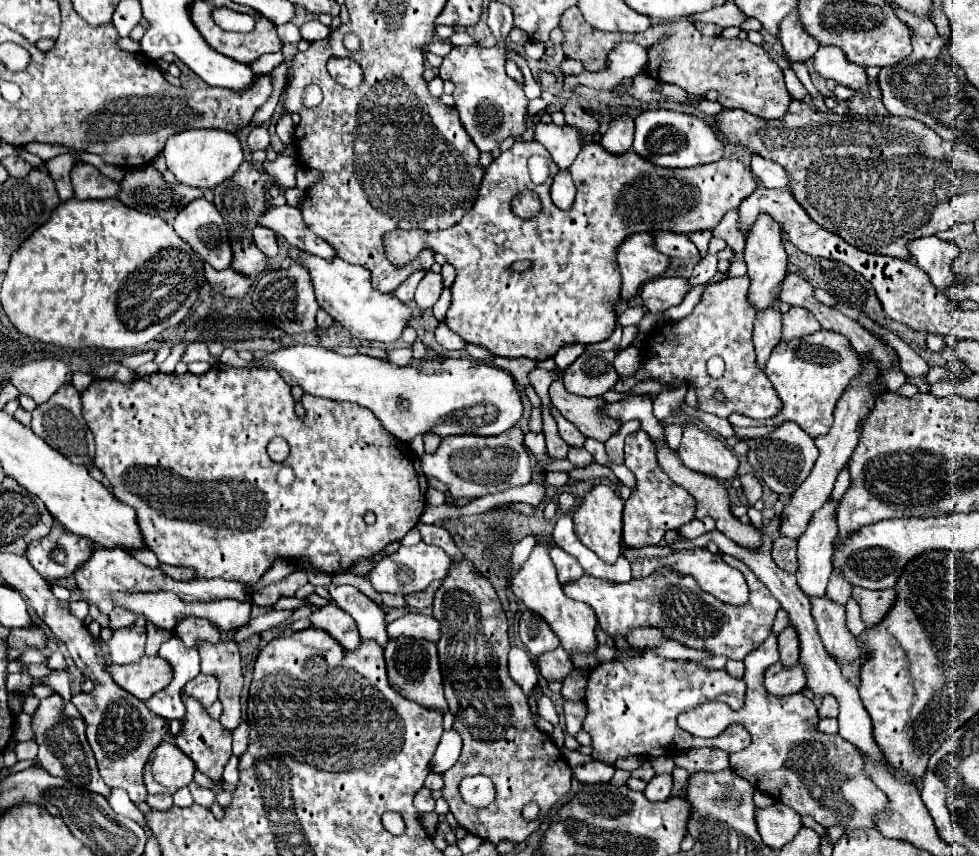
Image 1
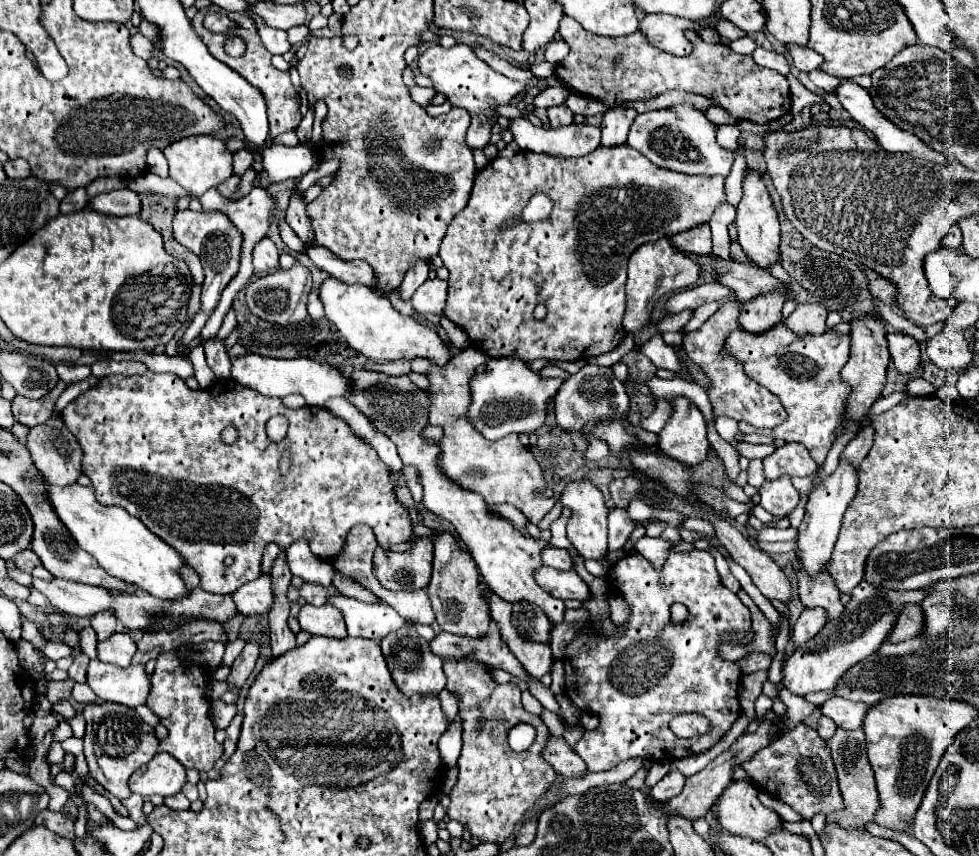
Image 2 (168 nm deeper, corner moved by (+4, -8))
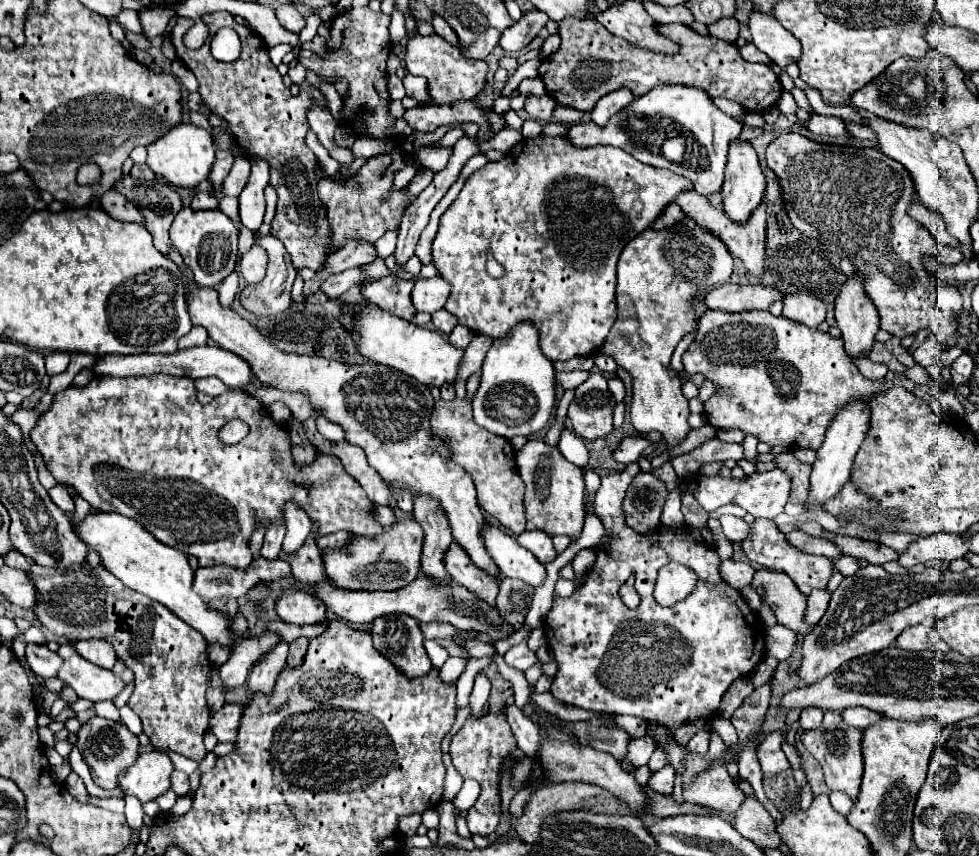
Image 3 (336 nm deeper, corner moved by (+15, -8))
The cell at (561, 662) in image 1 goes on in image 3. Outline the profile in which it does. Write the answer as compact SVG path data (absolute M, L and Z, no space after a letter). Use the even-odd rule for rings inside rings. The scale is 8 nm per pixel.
M449 547L449 553L445 553L445 569L451 573L455 583L463 585L465 589L469 589L469 593L477 595L481 601L495 607L495 597L499 589L497 581L493 581L487 573L477 569L463 547Z

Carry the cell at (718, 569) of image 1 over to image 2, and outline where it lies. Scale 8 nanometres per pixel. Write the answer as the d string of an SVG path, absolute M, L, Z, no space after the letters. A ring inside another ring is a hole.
M692 549L686 553L672 553L662 571L654 571L654 567L644 555L628 553L608 569L608 577L612 577L614 587L630 607L628 621L624 625L618 625L618 633L614 637L598 635L598 631L590 621L588 609L564 611L564 623L580 625L580 635L576 635L568 643L564 653L566 695L578 709L586 713L596 713L600 717L598 729L586 731L584 737L576 743L574 751L584 759L588 771L608 771L614 769L620 761L626 761L630 757L672 761L708 751L724 737L724 733L740 717L738 687L742 671L736 661L722 659L718 649L720 649L720 637L724 633L728 635L734 631L744 631L740 645L748 645L752 641L748 607L738 599L736 593L732 593L728 587L722 585L714 565L714 555L710 551ZM672 603L688 605L688 619L682 621L680 625L674 625L670 619ZM680 713L704 715L710 721L710 731L690 739L676 737L670 731L668 721Z

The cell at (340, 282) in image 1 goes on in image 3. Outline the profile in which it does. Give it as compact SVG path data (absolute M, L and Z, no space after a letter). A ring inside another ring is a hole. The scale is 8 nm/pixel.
M337 299L341 315L349 317L347 331L353 337L355 349L361 357L383 363L393 369L399 369L423 385L435 385L441 387L445 381L453 383L457 375L457 365L463 357L463 349L455 349L441 333L429 329L429 327L417 327L401 317L393 317L391 313L385 313L381 307L371 303L347 303Z

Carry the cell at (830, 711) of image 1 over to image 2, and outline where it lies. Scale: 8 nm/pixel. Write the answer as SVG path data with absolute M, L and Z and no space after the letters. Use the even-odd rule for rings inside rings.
M832 697L822 705L822 715L830 717L842 729L858 729L868 713L866 703L854 703L842 697Z

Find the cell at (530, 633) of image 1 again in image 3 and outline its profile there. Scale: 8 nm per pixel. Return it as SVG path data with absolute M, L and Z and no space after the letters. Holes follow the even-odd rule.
M505 577L499 585L497 609L499 609L501 617L505 617L505 621L509 621L509 625L519 629L525 621L529 607L531 607L531 599L533 599L531 585Z

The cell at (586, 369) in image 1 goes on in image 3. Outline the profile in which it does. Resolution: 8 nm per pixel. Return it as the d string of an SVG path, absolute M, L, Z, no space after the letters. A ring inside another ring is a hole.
M591 373L587 381L575 387L575 397L569 405L569 421L573 431L583 439L599 439L613 429L615 397L607 389L607 377Z

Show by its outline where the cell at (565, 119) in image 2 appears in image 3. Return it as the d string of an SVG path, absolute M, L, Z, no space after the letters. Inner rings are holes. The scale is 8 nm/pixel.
M543 95L543 97L527 97L525 111L529 113L531 119L535 119L535 121L543 121L543 123L549 123L555 105L557 105L557 103L555 103L553 97L549 97L549 95Z

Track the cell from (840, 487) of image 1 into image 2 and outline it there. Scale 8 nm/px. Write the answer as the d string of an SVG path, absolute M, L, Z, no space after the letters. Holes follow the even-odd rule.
M866 423L864 429L846 445L842 457L850 459L850 463L854 465L860 465L872 447L872 439L874 439L874 429L870 427L870 423Z

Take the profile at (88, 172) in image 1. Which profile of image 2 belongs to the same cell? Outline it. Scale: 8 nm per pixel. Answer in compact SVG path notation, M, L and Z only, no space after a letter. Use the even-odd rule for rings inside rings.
M118 189L104 195L98 195L90 201L90 207L106 213L106 215L138 215L140 213L140 197L130 189Z

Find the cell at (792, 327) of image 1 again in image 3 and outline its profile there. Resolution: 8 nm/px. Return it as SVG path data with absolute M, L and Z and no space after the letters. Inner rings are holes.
M809 293L787 295L783 299L783 315L791 321L817 327L819 323L825 321L825 305L823 301L819 301Z

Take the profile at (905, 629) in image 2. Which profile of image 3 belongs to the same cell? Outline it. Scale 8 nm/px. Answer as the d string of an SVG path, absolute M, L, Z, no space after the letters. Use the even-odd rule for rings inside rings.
M925 621L921 625L913 625L909 629L903 629L901 635L895 639L897 647L909 649L909 651L931 649L937 653L947 653L949 647L945 641L941 641L941 637L933 629L933 625L935 625L935 621Z

